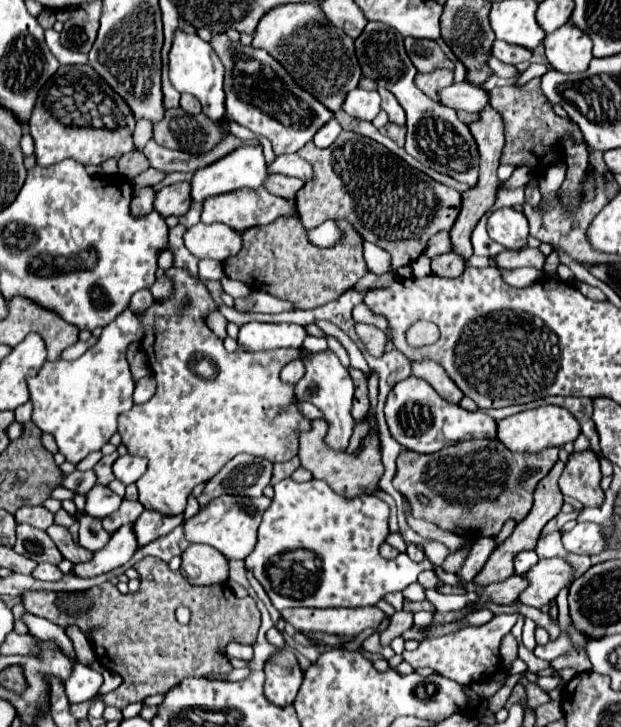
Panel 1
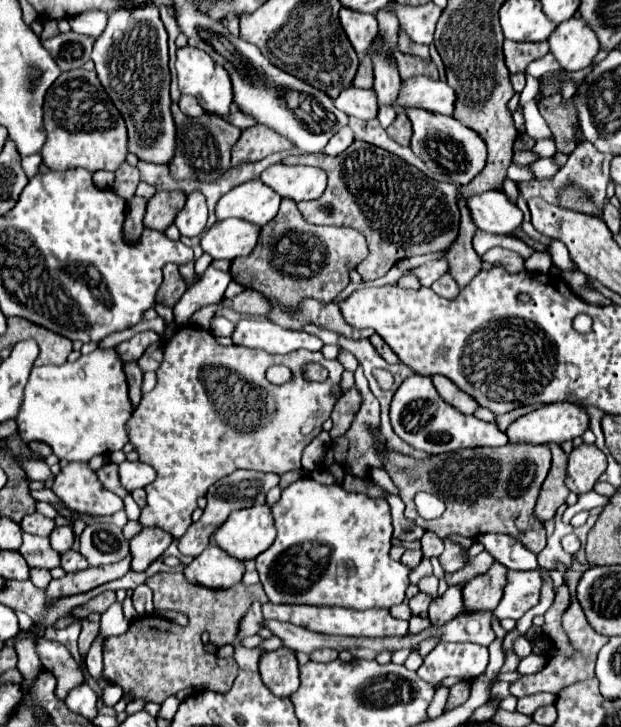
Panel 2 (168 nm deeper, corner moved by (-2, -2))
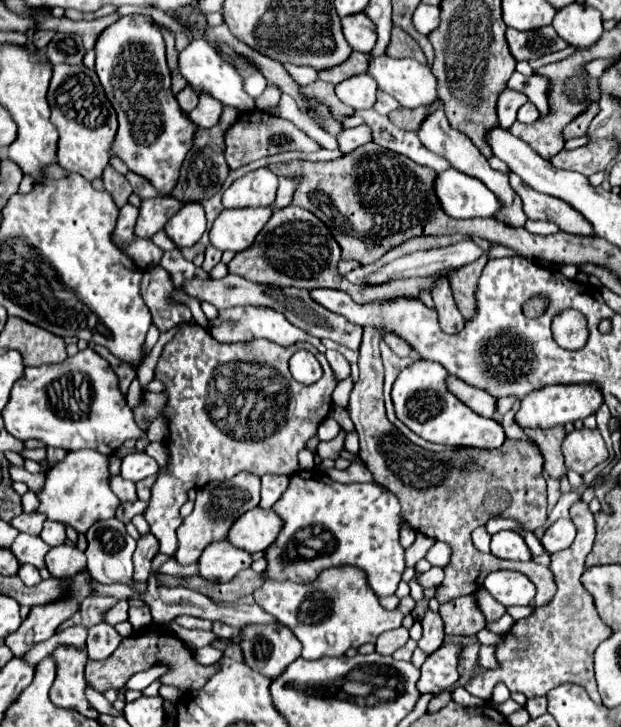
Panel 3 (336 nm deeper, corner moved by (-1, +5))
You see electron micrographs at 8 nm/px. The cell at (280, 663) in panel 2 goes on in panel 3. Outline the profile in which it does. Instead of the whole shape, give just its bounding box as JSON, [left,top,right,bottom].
[240,625,302,677]

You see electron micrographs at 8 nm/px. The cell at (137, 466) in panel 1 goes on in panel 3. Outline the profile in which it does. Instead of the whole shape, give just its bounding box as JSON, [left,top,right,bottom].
[122,453,158,481]

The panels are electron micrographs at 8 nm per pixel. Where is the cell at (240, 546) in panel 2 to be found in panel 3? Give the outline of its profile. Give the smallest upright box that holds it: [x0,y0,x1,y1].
[228,507,282,553]

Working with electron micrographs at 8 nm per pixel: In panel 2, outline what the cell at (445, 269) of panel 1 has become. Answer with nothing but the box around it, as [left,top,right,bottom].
[433,272,459,298]

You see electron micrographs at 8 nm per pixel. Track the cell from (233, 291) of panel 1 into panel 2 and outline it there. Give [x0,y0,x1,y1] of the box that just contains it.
[173,266,231,326]

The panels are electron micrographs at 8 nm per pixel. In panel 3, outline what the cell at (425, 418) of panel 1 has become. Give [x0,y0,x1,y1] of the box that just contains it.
[392,361,506,449]

